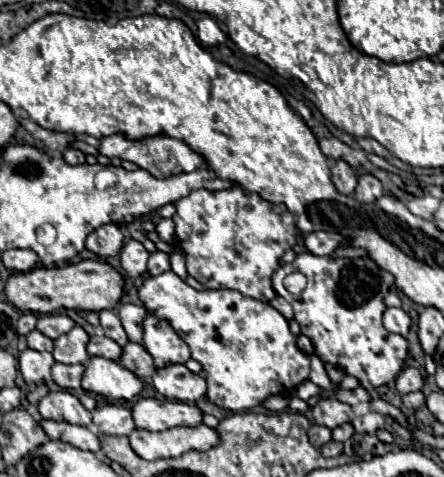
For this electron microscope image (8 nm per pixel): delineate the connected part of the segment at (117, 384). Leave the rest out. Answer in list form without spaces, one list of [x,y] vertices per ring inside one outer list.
[[[90,358],[82,378],[82,388],[110,400],[132,400],[142,392],[144,380],[114,360]]]

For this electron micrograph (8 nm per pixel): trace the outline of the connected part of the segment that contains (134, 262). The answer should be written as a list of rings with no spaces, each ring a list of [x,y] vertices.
[[[128,240],[120,252],[120,262],[122,268],[130,274],[130,276],[142,276],[146,272],[146,262],[148,262],[148,252],[146,248],[136,242],[136,240]]]

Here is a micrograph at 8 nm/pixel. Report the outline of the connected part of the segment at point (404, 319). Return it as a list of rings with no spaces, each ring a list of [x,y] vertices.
[[[386,308],[384,328],[388,332],[396,332],[396,334],[406,336],[408,330],[410,330],[410,316],[402,308]]]

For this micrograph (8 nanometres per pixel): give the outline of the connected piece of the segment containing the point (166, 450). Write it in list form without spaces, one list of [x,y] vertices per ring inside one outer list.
[[[206,424],[200,426],[176,426],[164,432],[134,430],[130,436],[132,450],[144,460],[158,458],[178,458],[188,450],[210,450],[220,444],[220,434],[216,428]]]

